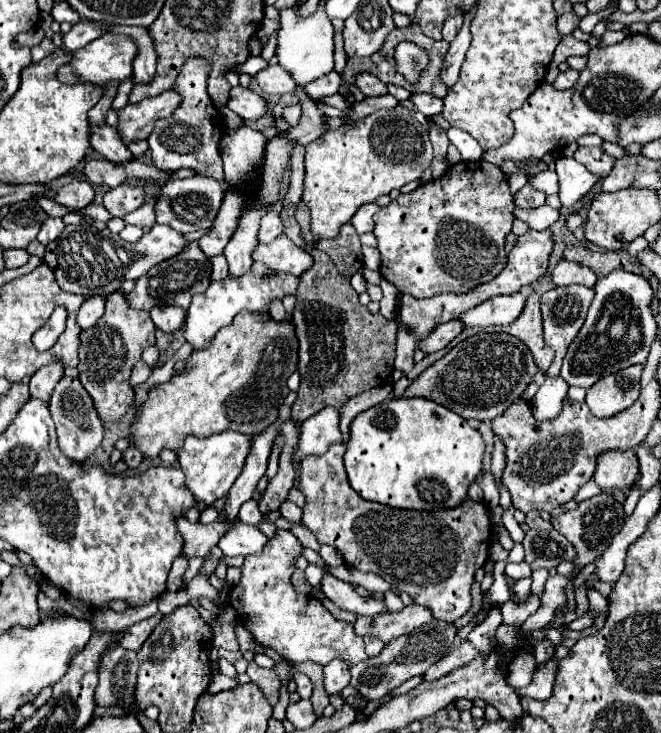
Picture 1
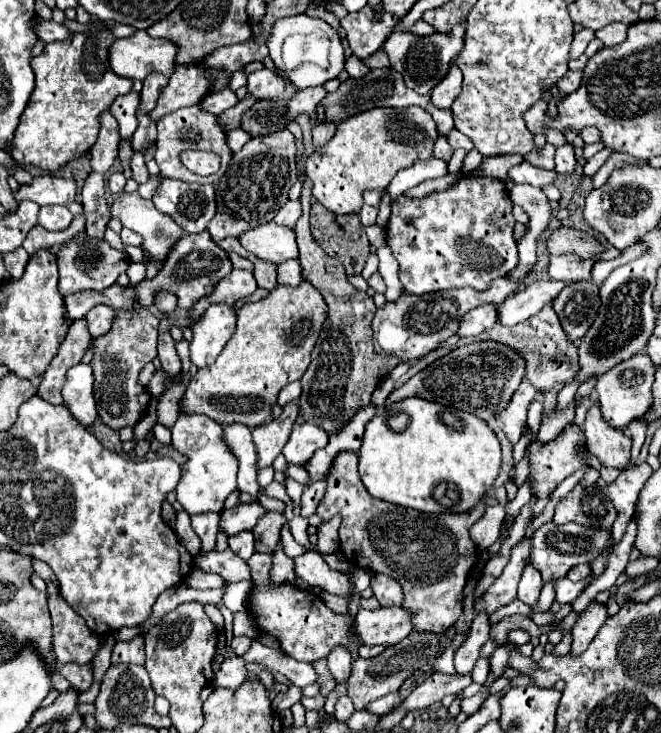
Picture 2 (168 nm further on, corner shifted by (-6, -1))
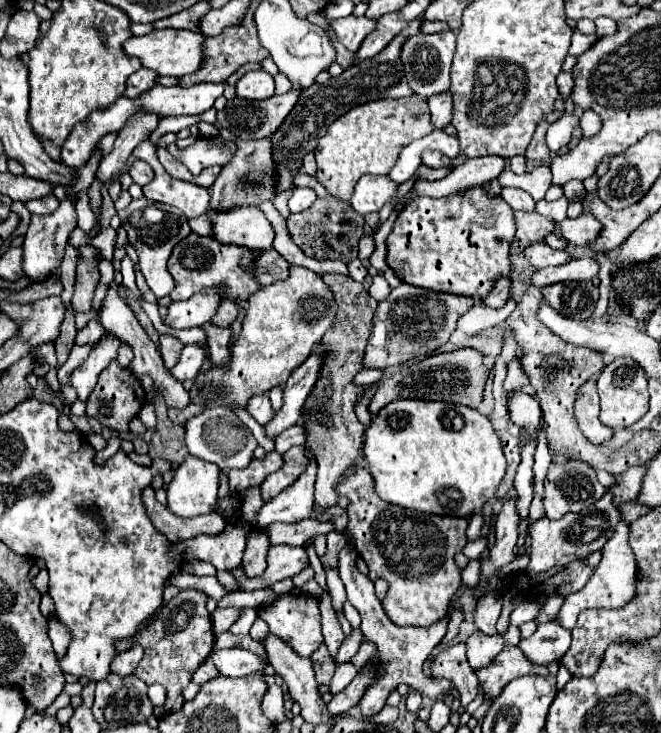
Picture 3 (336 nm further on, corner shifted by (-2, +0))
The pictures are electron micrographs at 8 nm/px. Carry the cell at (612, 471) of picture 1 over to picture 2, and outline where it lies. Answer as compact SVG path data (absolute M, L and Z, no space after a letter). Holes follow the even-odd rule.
M598 401L586 413L584 437L588 451L594 453L604 463L604 467L618 467L618 469L630 467L632 439L620 429L610 427L602 419Z

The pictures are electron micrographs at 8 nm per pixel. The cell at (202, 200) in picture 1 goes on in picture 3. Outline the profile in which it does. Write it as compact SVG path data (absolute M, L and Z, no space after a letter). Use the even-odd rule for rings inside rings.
M150 140L142 142L142 146L138 146L134 150L134 156L148 162L154 168L154 180L148 182L142 190L144 196L150 202L158 202L158 204L168 204L174 206L178 210L182 210L182 214L192 220L198 218L202 214L206 214L206 206L210 200L210 194L206 188L198 186L198 184L190 184L190 182L182 182L172 178L164 166L158 162L156 158L156 148L152 146Z

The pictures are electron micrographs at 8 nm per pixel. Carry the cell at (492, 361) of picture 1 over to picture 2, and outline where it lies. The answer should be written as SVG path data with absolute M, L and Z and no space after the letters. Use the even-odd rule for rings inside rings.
M482 341L458 347L436 359L432 365L416 373L402 387L394 389L388 395L388 401L402 401L406 397L422 397L446 407L456 407L468 411L488 421L492 415L498 415L506 409L512 399L512 393L518 389L524 379L524 359L510 347L494 341Z

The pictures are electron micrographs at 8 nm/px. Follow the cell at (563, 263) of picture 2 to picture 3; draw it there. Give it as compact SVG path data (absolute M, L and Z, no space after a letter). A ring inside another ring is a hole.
M534 244L534 246L528 246L524 250L528 262L536 268L546 268L546 266L562 266L562 264L568 264L572 260L572 256L564 250L554 250L550 248L548 244Z

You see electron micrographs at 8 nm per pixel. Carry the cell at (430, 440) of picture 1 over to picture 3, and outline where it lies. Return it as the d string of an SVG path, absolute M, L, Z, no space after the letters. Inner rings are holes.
M424 400L390 402L374 416L372 424L364 432L362 454L374 478L374 488L382 500L408 510L444 514L444 516L470 518L472 514L482 512L484 502L494 498L496 488L506 472L506 458L502 454L502 444L490 420L474 408L448 402L424 402Z

